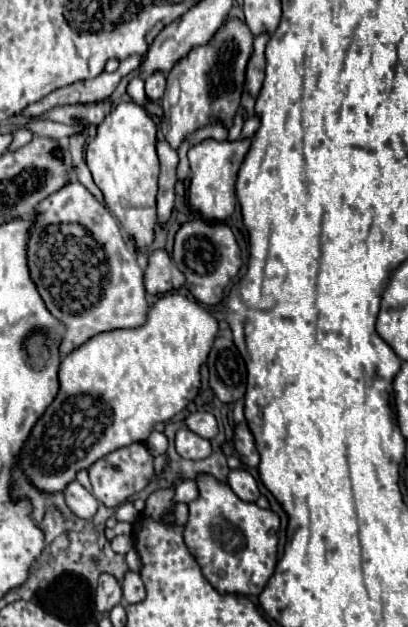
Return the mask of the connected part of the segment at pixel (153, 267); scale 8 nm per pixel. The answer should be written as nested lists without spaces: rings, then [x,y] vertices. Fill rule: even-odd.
[[[165,249],[153,251],[145,269],[145,289],[149,295],[165,295],[179,289],[185,283],[185,275],[175,267]]]

